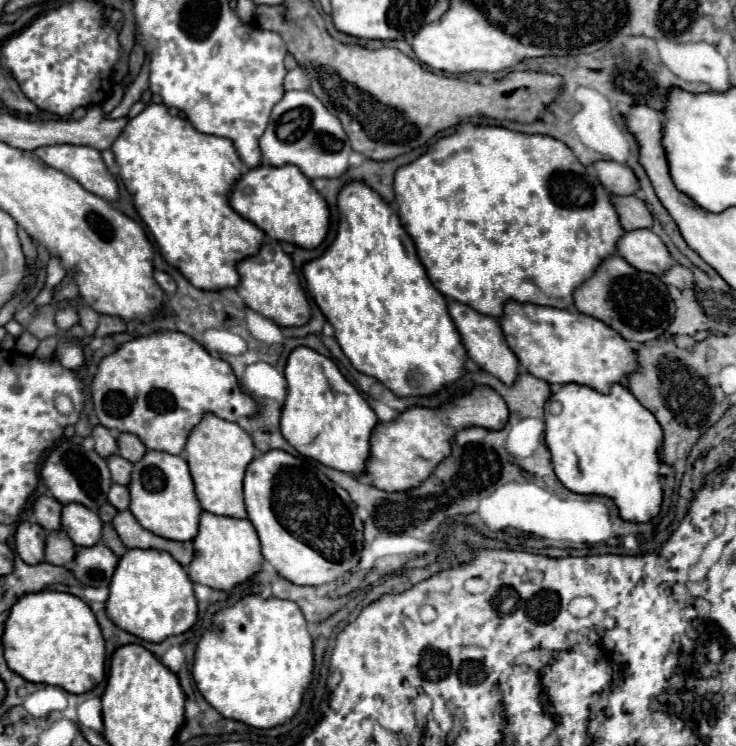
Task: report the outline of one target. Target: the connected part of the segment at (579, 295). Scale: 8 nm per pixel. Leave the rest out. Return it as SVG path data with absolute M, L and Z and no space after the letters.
M620 255L604 259L594 275L574 291L574 307L584 315L600 319L630 343L644 343L662 335L674 313L674 301L660 277L634 269Z

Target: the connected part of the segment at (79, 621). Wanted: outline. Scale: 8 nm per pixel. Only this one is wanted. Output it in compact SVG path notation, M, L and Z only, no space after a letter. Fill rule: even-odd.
M38 591L18 597L4 621L2 645L8 667L30 683L86 693L104 679L104 637L92 609L76 595Z

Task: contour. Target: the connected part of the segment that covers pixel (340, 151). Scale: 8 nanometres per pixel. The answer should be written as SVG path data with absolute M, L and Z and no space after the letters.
M292 91L284 93L284 97L274 105L270 123L260 137L260 151L264 163L268 165L282 167L292 163L308 179L330 179L340 177L348 169L348 157L352 153L352 147L348 145L348 137L340 121L336 121L336 117L332 117L332 113L324 109L322 101L314 93Z

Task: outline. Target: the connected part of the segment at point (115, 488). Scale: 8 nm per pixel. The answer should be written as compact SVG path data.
M112 483L110 491L108 491L108 501L120 511L120 509L128 509L128 489L124 485Z

